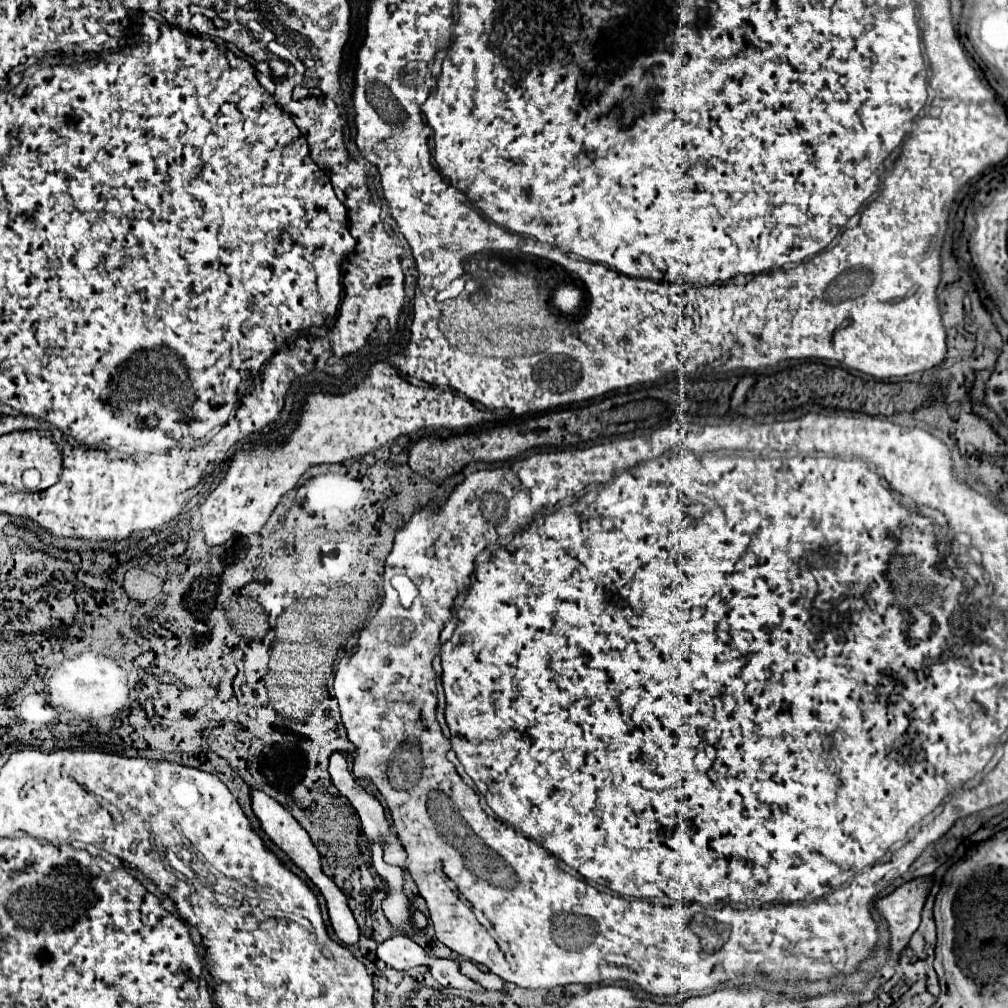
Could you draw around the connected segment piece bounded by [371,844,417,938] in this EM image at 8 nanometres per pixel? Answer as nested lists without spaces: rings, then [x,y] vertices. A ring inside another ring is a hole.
[[[371,844],[371,864],[375,868],[375,872],[385,880],[387,888],[385,888],[385,898],[381,902],[381,910],[385,914],[385,918],[391,924],[391,930],[395,934],[403,934],[409,938],[417,936],[417,930],[411,922],[411,914],[409,914],[409,900],[405,896],[403,890],[403,872],[397,866],[389,866],[383,860],[381,854],[381,846],[379,844]]]

